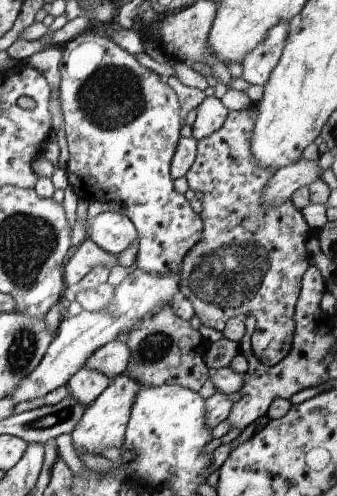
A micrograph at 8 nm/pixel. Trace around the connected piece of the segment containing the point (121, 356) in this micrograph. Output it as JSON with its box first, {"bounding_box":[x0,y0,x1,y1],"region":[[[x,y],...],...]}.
{"bounding_box":[84,340,131,379],"region":[[[116,340],[97,349],[87,359],[84,368],[99,371],[99,373],[113,379],[126,372],[130,357],[131,351],[129,351],[127,343]]]}

